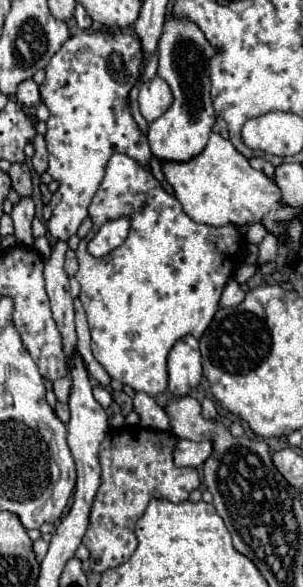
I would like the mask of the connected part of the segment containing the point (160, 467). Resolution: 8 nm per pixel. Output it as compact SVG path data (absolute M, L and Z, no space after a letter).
M139 425L135 427L121 427L119 431L113 431L105 437L105 441L99 447L99 463L101 463L101 487L95 495L91 517L89 517L89 527L83 537L85 547L91 551L91 569L93 571L107 571L111 567L119 567L125 563L131 553L137 549L137 539L135 539L135 523L143 515L147 503L157 497L157 499L167 499L171 503L181 503L189 499L189 493L199 487L199 473L193 467L179 469L173 465L173 451L175 451L175 441L177 437L169 431L155 431L155 429L143 429Z

